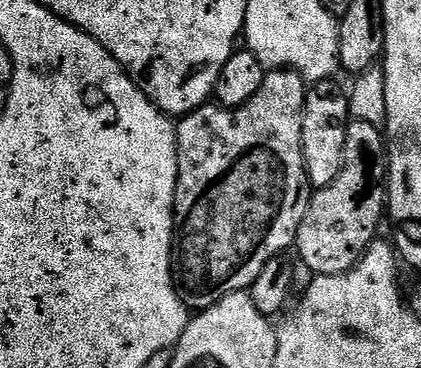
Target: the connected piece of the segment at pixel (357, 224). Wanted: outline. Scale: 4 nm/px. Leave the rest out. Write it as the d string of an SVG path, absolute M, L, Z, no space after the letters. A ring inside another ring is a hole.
M349 121L342 172L334 184L313 193L294 243L295 253L300 253L299 261L309 266L313 275L345 274L377 241L376 229L386 218L387 176L386 138L381 127Z

